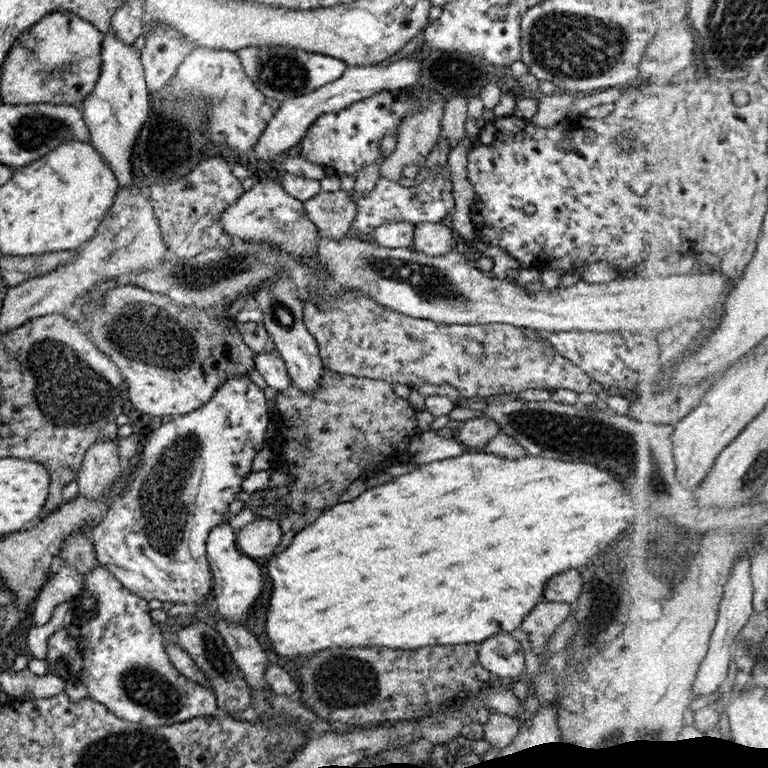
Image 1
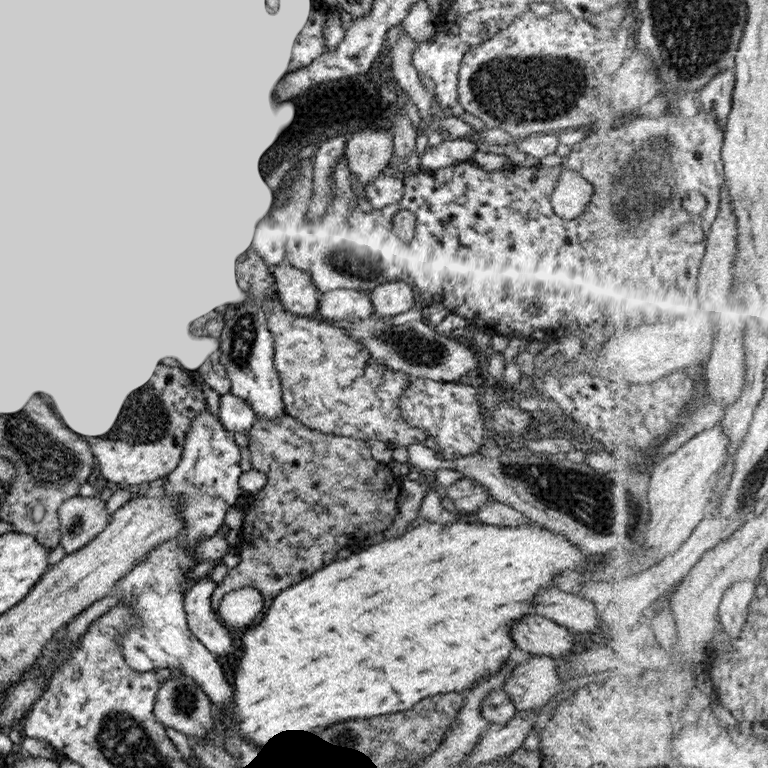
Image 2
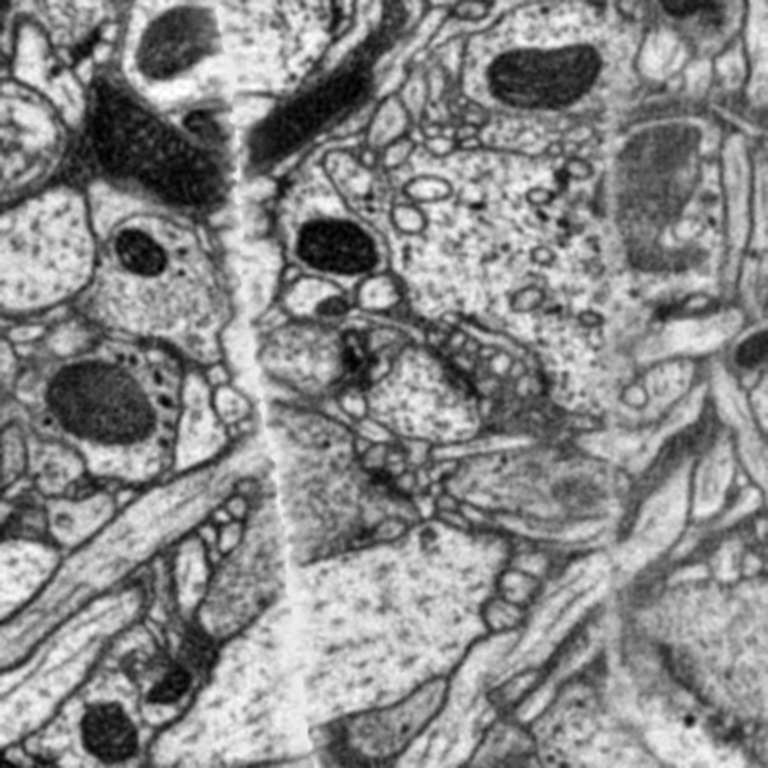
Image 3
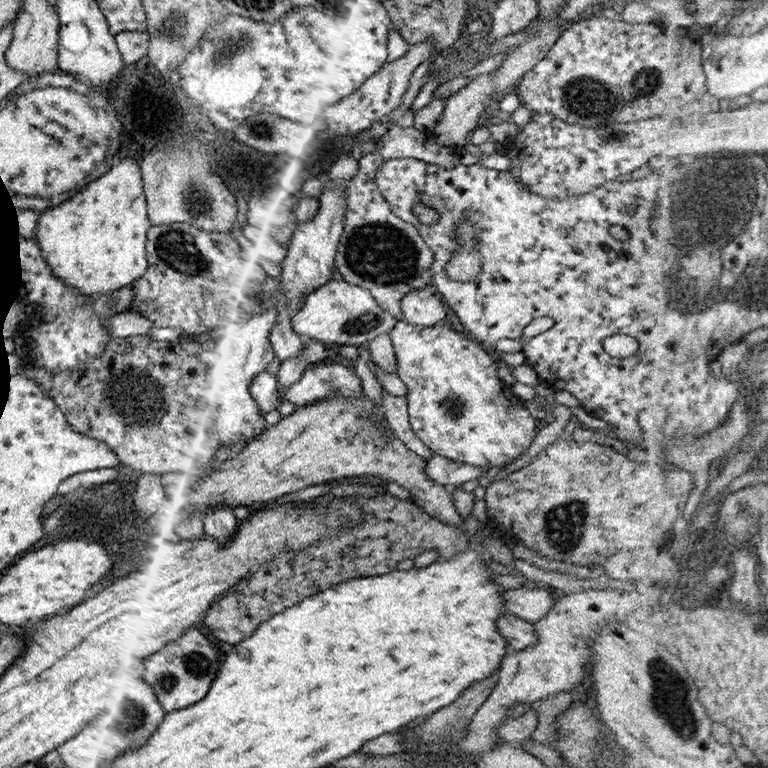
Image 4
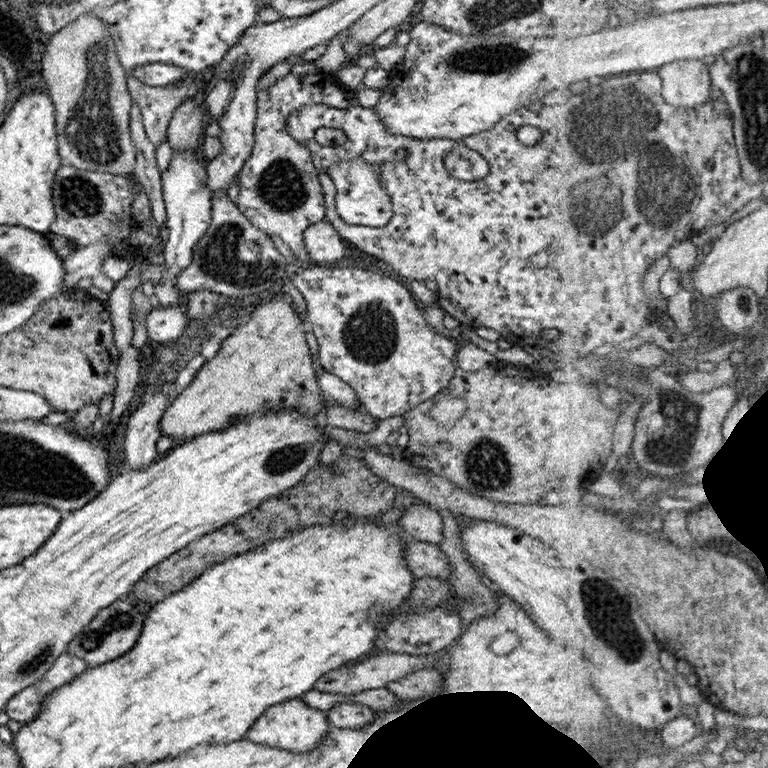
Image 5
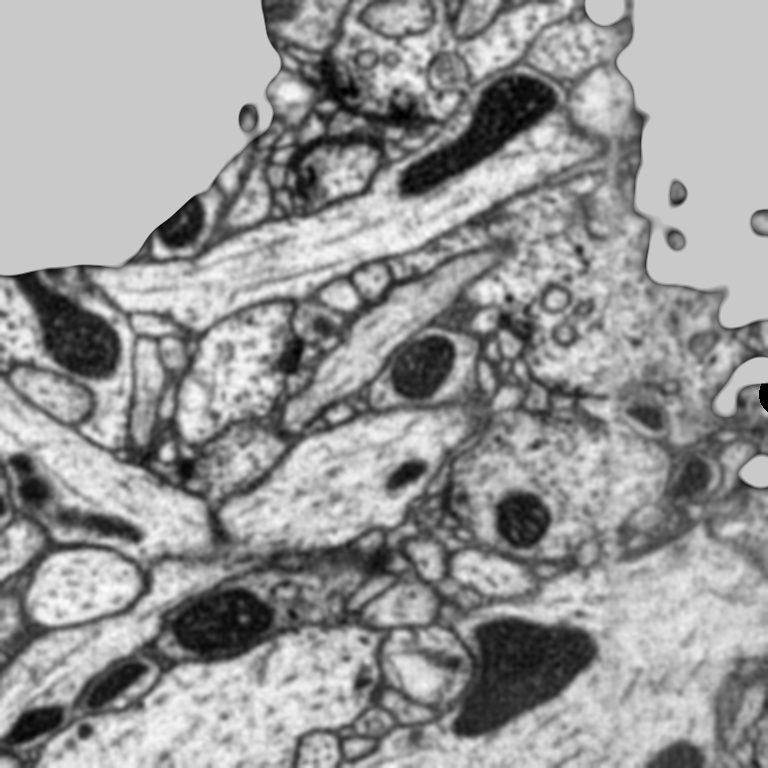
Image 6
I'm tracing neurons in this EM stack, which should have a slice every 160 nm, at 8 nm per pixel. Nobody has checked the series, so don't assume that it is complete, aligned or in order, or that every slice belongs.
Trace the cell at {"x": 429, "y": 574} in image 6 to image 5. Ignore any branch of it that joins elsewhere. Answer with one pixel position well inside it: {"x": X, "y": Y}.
{"x": 424, "y": 525}

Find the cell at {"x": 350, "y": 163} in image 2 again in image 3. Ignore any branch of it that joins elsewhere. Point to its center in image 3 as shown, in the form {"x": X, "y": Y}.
{"x": 390, "y": 120}

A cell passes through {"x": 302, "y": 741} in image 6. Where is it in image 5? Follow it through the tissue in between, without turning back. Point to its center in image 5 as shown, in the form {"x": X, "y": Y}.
{"x": 291, "y": 726}

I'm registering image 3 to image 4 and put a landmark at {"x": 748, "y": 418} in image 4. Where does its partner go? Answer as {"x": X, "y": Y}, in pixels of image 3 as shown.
{"x": 705, "y": 385}

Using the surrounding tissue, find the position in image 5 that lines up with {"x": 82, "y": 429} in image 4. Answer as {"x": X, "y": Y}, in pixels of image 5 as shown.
{"x": 2, "y": 383}

